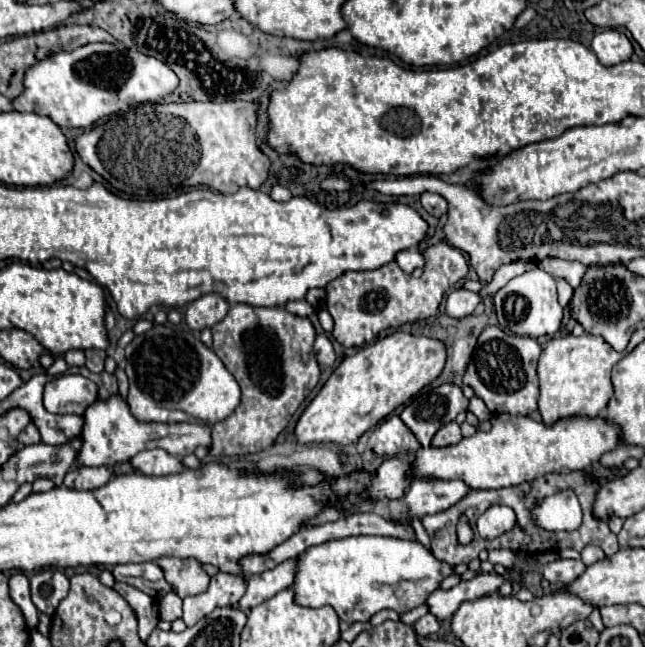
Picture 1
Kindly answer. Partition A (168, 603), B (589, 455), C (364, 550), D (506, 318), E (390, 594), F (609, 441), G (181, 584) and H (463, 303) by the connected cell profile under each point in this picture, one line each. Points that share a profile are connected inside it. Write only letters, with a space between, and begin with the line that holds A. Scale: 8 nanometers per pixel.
A
B F
C E
D
G
H

